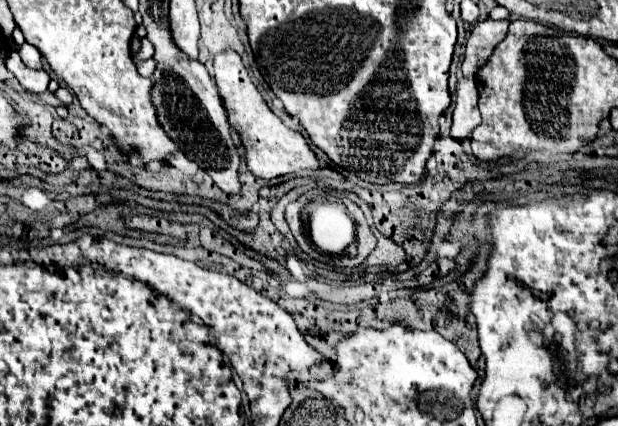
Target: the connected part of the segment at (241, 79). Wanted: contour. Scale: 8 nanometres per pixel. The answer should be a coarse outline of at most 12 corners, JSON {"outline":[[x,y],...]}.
{"outline":[[233,48],[215,82],[247,168],[277,178],[317,168],[305,138],[271,112]]}

